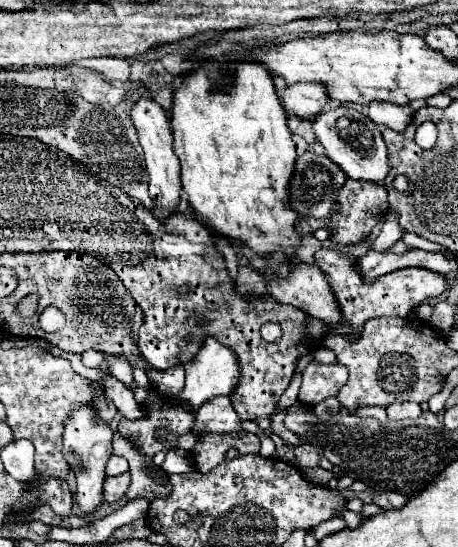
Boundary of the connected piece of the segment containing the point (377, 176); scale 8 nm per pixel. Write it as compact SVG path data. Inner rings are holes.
M335 107L315 115L313 119L309 119L309 123L317 141L325 147L327 157L335 161L345 171L347 177L383 183L385 175L389 173L387 147L381 139L379 127L369 117L361 115L351 107Z

